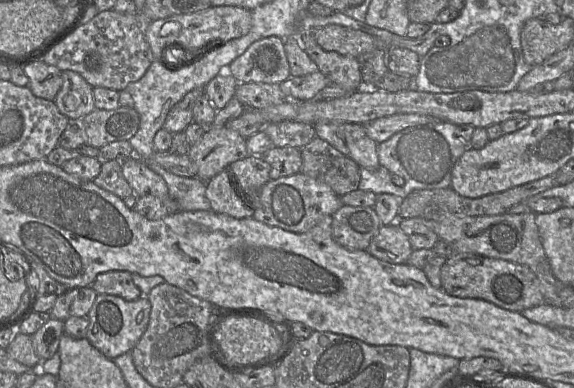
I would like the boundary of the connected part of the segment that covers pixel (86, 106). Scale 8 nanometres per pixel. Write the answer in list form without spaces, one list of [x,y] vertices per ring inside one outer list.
[[[65,70],[61,75],[63,83],[54,103],[71,122],[80,122],[95,109],[93,87],[74,71]]]

